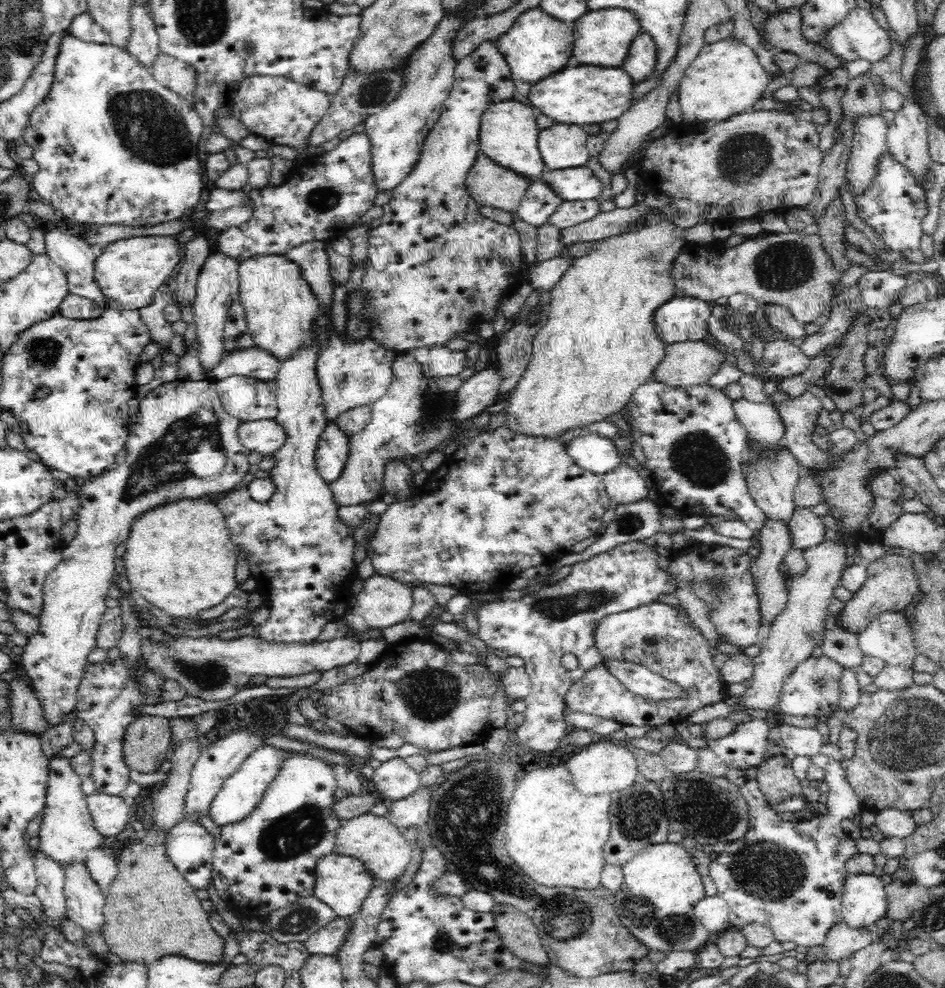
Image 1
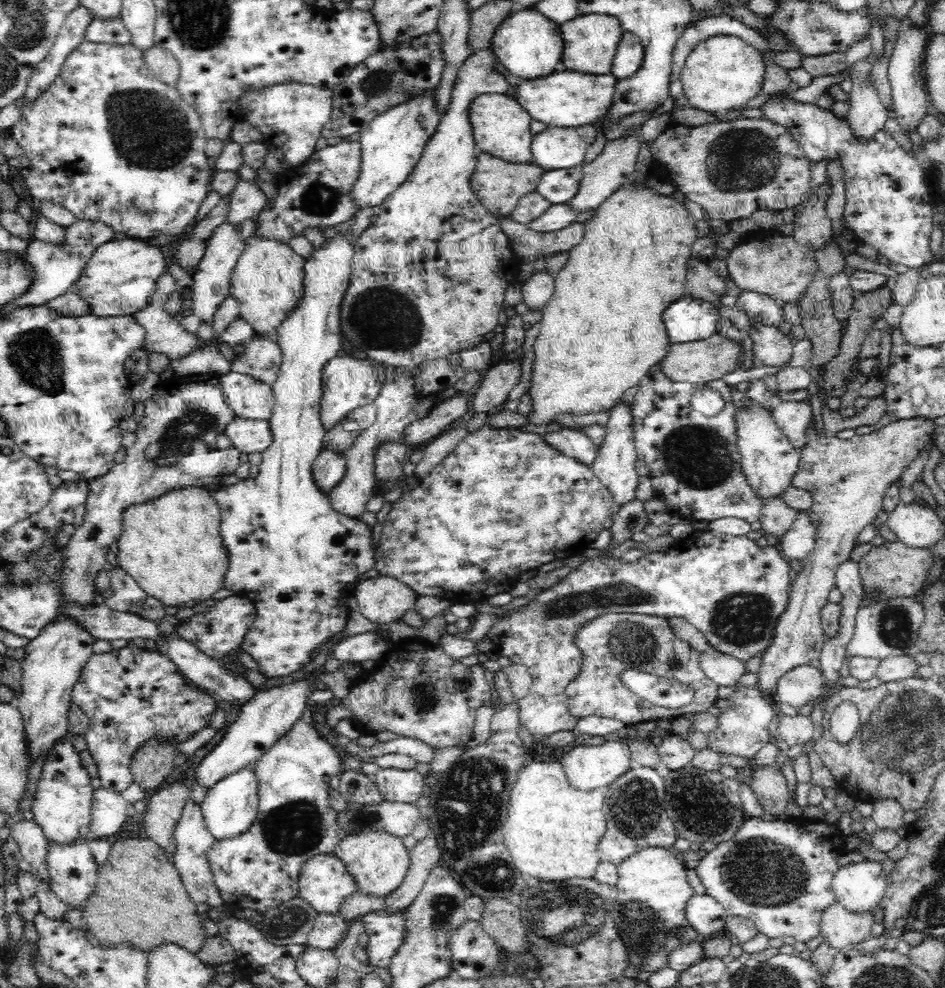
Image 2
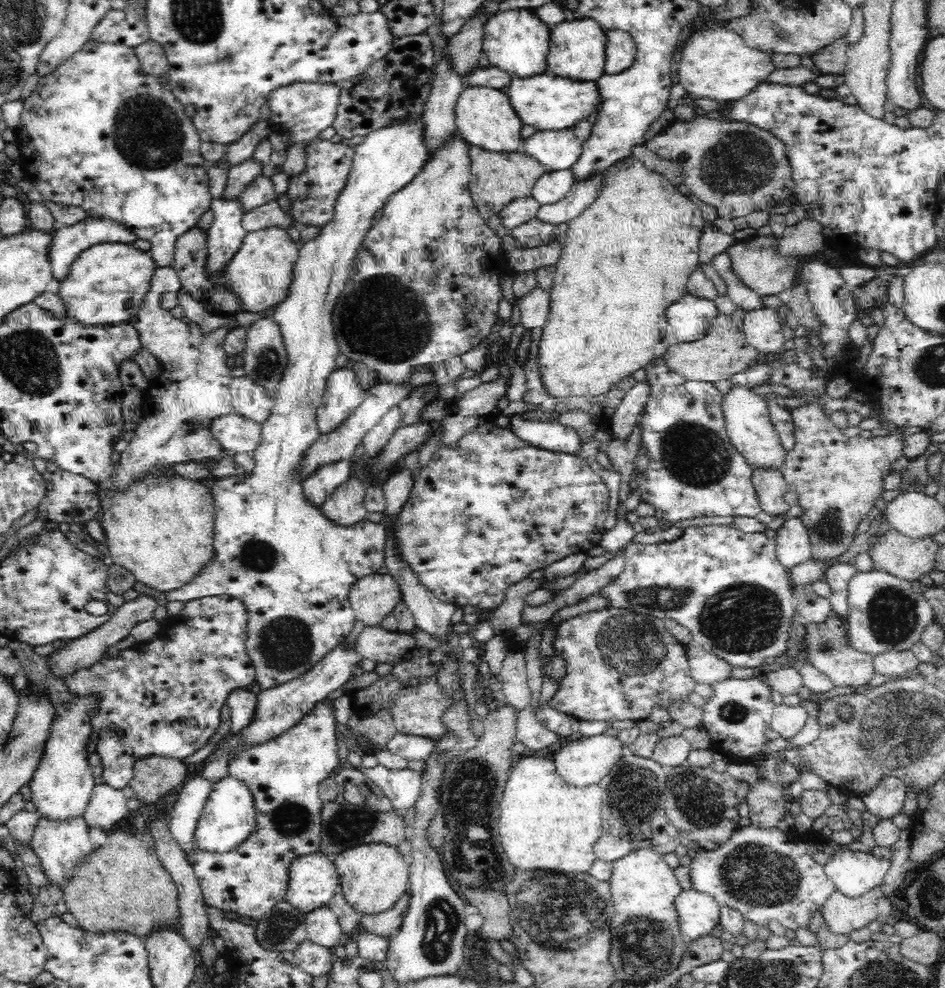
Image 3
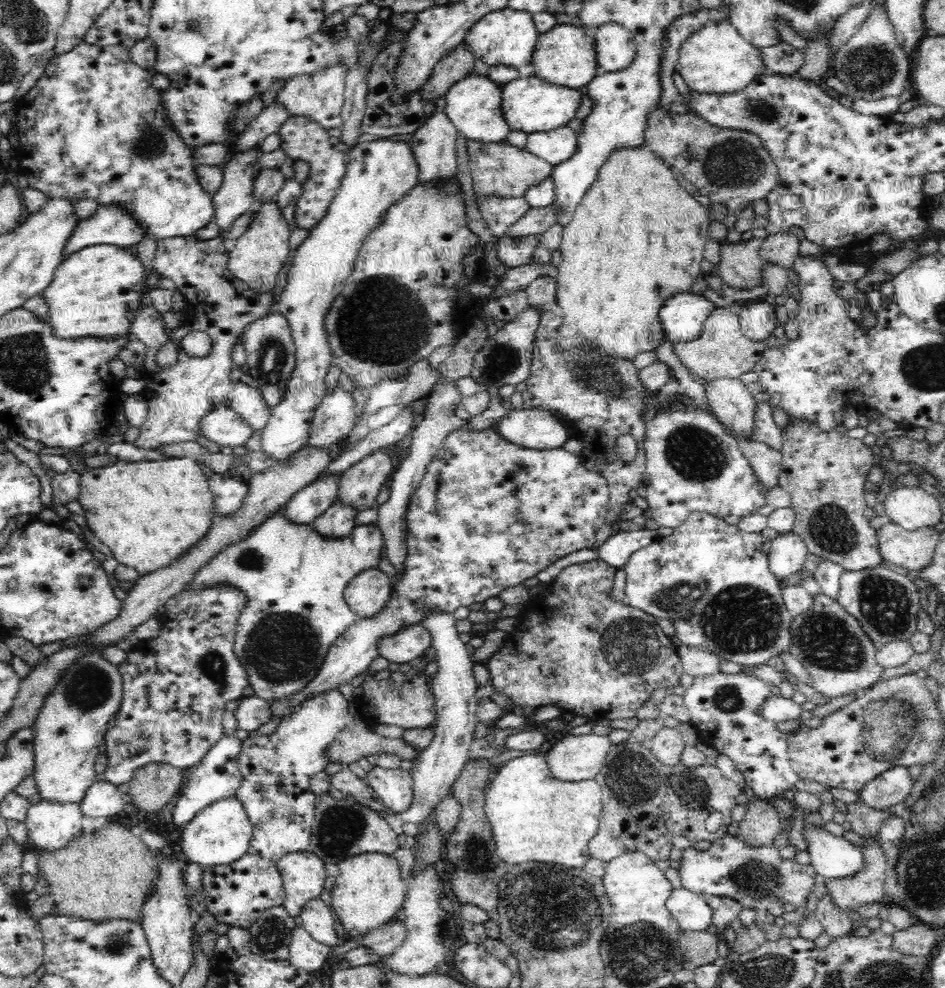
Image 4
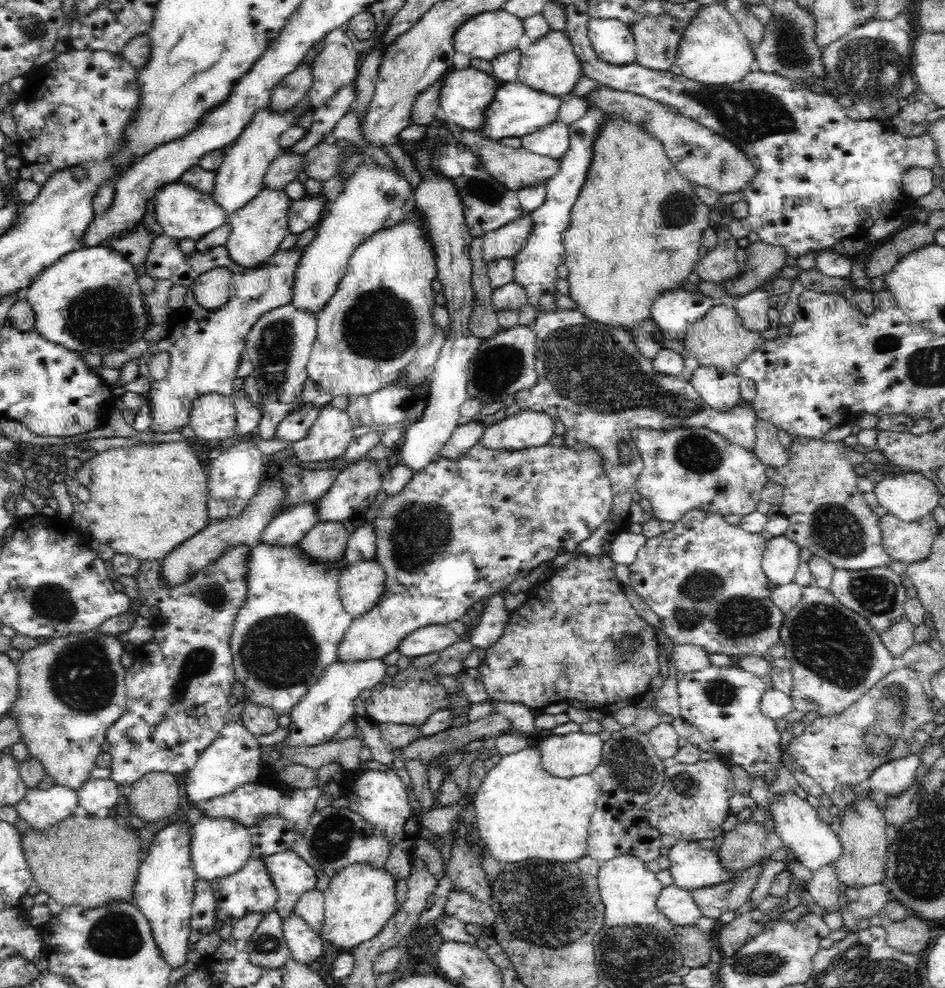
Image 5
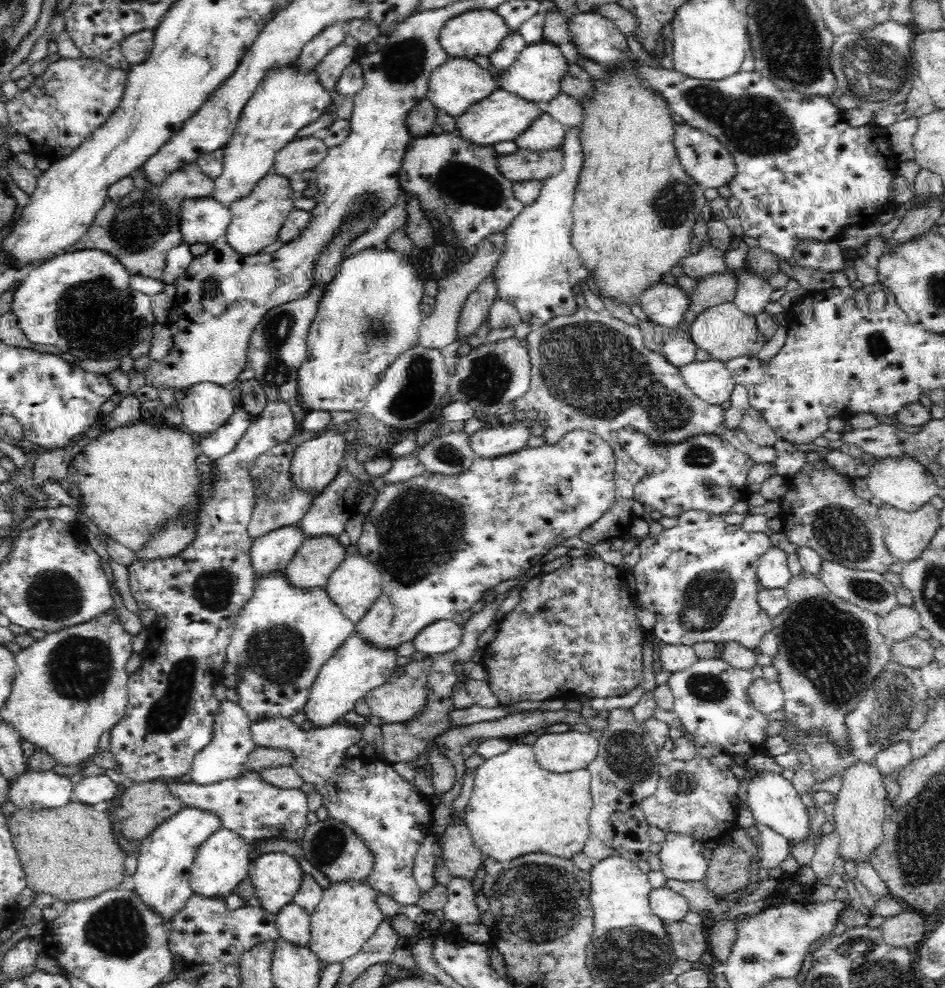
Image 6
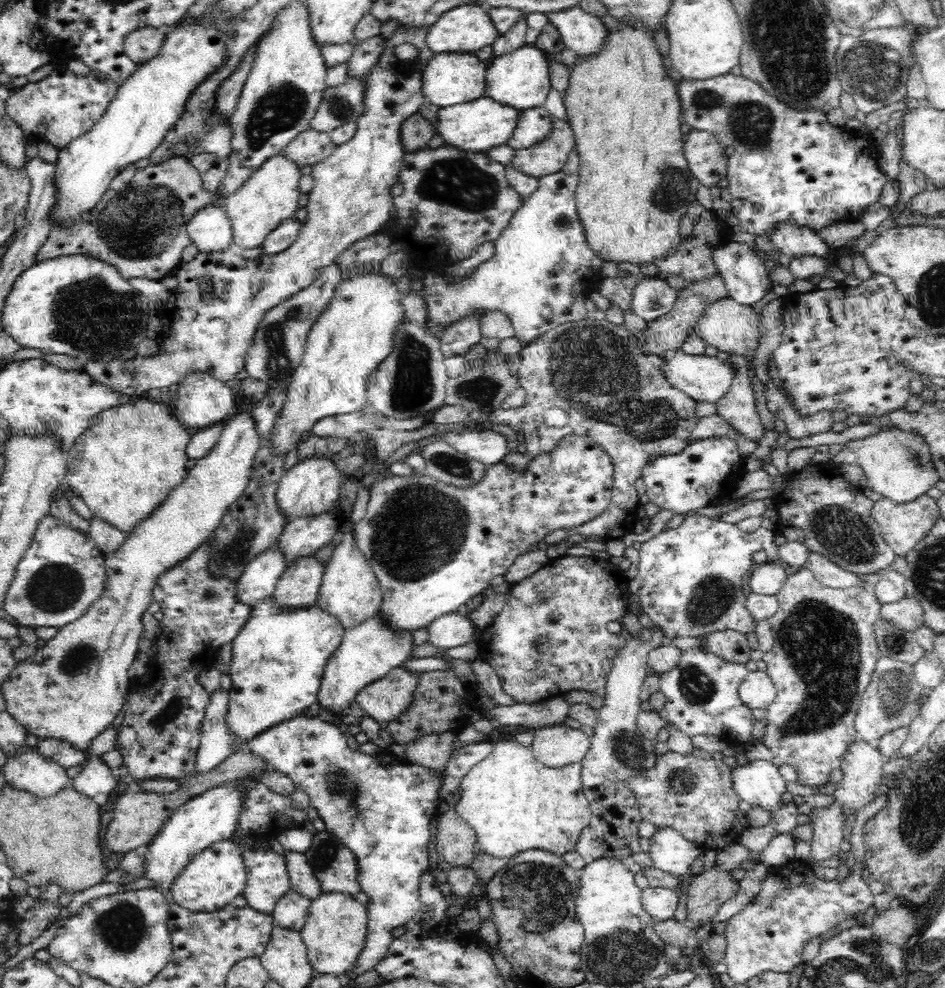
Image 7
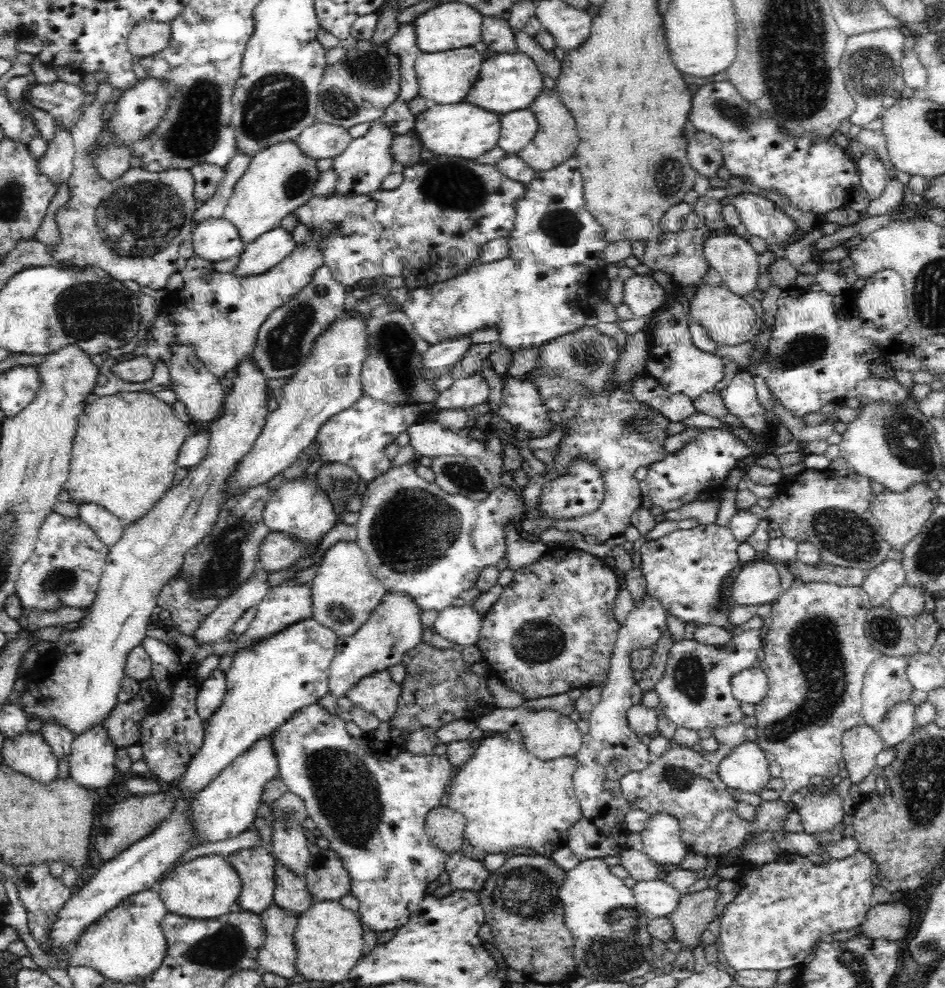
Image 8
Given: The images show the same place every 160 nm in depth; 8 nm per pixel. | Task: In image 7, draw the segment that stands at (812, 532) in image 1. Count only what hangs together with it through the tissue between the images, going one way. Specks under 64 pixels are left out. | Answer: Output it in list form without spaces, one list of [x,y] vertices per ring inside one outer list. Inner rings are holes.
[[[765,562],[755,564],[747,579],[749,593],[774,596],[783,587],[786,580],[786,570],[782,562]]]

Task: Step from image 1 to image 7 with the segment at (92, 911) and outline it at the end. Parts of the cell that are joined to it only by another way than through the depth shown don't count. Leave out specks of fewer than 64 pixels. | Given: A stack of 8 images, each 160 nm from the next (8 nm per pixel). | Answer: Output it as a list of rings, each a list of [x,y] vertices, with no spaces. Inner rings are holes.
[[[24,745],[14,756],[6,758],[2,771],[7,784],[12,788],[27,790],[38,798],[48,798],[70,787],[66,769],[44,758],[36,746]]]

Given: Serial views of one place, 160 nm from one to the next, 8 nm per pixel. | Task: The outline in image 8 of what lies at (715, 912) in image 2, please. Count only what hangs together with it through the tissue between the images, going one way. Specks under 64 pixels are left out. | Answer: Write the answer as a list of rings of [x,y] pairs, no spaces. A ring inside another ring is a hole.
[[[664,879],[641,881],[633,887],[637,910],[649,920],[668,917],[680,903],[681,892]]]

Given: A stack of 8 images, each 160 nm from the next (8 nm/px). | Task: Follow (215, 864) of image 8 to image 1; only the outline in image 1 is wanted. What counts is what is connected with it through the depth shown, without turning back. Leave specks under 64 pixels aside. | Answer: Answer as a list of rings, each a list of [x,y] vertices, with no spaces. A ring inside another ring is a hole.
[[[265,744],[254,749],[251,755],[244,762],[241,762],[238,770],[233,772],[224,781],[222,788],[220,788],[218,794],[214,796],[214,800],[210,804],[208,816],[217,824],[218,828],[232,824],[233,822],[240,822],[256,808],[256,805],[264,796],[266,789],[272,784],[274,776],[278,774],[278,768],[284,762],[286,754],[288,754],[288,750]]]

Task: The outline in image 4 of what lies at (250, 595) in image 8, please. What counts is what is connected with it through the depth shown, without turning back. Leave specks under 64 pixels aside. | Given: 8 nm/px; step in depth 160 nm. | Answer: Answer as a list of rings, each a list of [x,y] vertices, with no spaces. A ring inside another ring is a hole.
[[[322,476],[301,488],[284,506],[284,515],[295,524],[313,524],[338,496],[340,476]]]

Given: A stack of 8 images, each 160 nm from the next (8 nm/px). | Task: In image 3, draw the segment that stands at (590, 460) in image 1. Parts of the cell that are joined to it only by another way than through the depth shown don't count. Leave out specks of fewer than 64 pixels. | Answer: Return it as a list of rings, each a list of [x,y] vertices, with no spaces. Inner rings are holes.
[[[518,414],[511,416],[511,430],[531,446],[558,453],[579,455],[582,450],[580,434],[558,422],[523,420]]]

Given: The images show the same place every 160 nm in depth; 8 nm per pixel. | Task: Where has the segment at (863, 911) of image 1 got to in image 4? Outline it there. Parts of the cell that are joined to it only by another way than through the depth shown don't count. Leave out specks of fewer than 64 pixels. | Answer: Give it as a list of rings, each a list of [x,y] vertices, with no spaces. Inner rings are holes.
[[[805,824],[804,836],[807,844],[806,850],[810,854],[810,865],[814,867],[818,875],[824,876],[825,880],[851,878],[860,870],[863,870],[864,855],[856,845],[850,843],[844,837],[836,837],[817,824]]]

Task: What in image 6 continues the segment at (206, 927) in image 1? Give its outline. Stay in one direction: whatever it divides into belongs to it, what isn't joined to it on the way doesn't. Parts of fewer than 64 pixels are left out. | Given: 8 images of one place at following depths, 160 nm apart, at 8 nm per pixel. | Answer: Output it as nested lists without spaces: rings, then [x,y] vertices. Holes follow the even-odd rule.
[[[68,802],[58,808],[18,810],[8,819],[8,831],[27,875],[27,888],[51,894],[66,904],[89,900],[128,883],[125,878],[126,852],[112,831],[113,816],[96,811],[94,805]]]

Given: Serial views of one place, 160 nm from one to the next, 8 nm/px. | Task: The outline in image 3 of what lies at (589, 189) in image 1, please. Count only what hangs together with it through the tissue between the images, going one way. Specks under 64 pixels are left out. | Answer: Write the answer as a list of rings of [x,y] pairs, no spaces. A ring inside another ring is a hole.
[[[572,169],[548,170],[537,181],[532,190],[532,197],[541,204],[554,204],[566,197],[574,184]]]

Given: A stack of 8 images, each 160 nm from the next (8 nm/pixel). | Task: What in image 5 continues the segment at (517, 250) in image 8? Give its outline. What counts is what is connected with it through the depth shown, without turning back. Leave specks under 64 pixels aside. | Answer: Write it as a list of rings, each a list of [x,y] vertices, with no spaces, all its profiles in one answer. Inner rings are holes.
[[[588,104],[585,115],[578,121],[569,125],[570,146],[559,158],[560,168],[557,173],[546,182],[547,198],[542,206],[530,212],[530,217],[534,219],[534,226],[530,236],[526,238],[526,244],[518,254],[514,254],[514,278],[512,281],[522,285],[528,297],[528,303],[538,307],[538,312],[558,310],[554,302],[554,295],[558,293],[556,282],[559,281],[556,268],[565,261],[565,248],[563,245],[564,231],[571,223],[571,210],[584,187],[588,176],[588,168],[592,164],[592,154],[594,154],[594,140],[600,134],[600,128],[608,122],[608,111]]]

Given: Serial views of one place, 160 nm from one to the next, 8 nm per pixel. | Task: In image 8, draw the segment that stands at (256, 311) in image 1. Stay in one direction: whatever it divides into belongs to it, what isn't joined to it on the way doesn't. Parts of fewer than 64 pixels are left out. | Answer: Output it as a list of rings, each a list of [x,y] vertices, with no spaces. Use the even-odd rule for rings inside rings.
[[[295,140],[270,144],[251,158],[246,172],[236,182],[223,212],[223,217],[237,228],[243,242],[254,242],[262,233],[280,226],[284,216],[294,212],[314,196],[314,183],[321,173],[316,169],[317,161],[318,158],[306,156]]]

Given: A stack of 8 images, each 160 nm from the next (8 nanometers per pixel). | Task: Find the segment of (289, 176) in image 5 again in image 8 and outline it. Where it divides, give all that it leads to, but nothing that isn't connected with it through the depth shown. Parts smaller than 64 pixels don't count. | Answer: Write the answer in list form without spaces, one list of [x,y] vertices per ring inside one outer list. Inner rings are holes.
[[[315,122],[312,126],[305,128],[295,141],[306,156],[333,159],[346,150],[352,139],[354,138],[348,134],[347,128]]]

